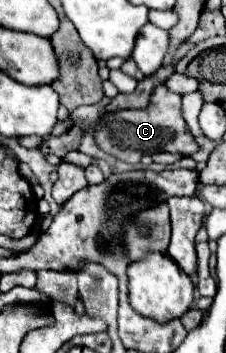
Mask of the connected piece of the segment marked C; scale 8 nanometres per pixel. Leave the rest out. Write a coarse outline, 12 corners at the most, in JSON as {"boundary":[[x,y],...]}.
{"boundary":[[157,85],[147,107],[95,121],[97,147],[115,159],[195,153],[181,95]]}

